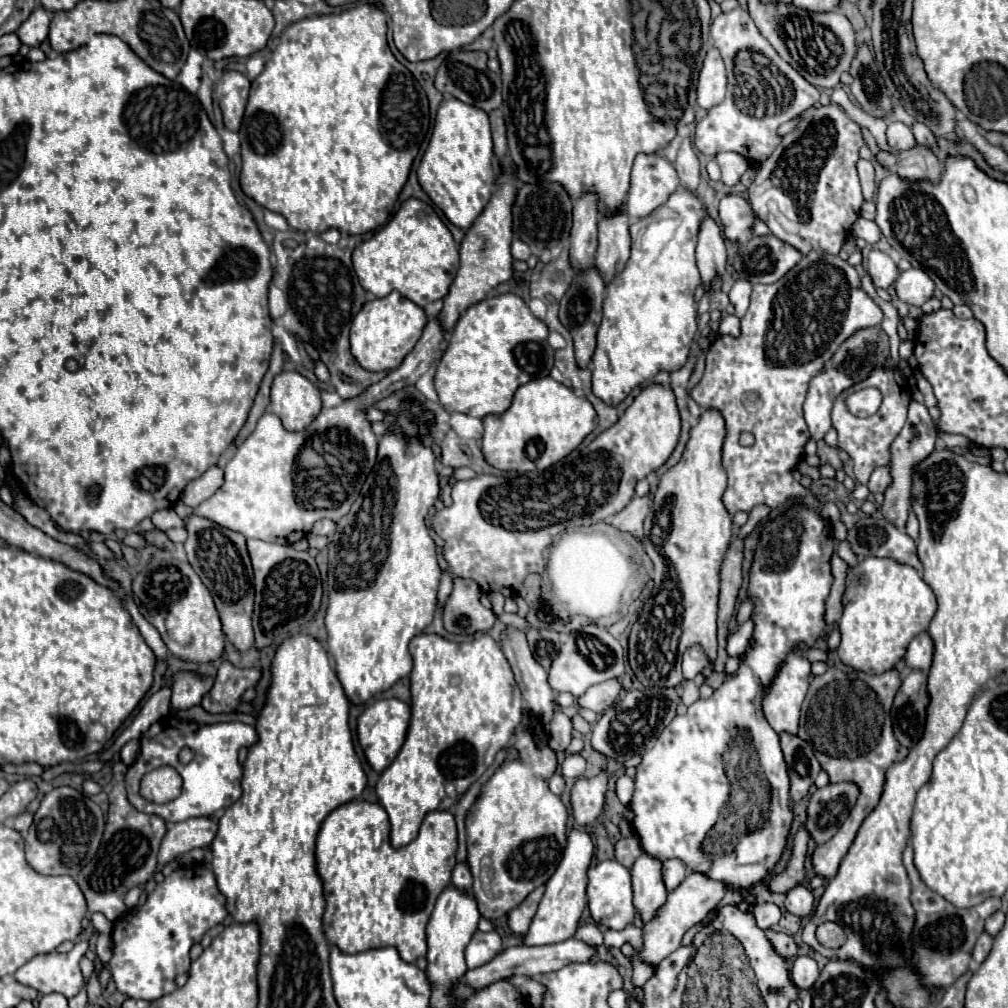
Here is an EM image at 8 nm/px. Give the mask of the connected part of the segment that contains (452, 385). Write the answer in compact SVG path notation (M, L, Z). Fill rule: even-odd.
M505 293L497 295L493 299L479 301L471 305L461 319L457 321L449 341L447 349L437 365L437 375L435 375L435 389L437 395L443 403L443 407L453 413L467 413L471 417L485 417L489 413L505 413L513 401L513 393L521 385L521 381L533 381L535 377L547 377L553 369L553 349L547 343L547 325L539 321L529 307L523 303L519 295Z

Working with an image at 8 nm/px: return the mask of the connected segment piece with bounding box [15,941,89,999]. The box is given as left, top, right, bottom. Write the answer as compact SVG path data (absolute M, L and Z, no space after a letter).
M81 941L69 953L45 953L27 961L15 971L15 979L35 987L39 993L61 993L67 999L75 997L83 987L79 961L87 951L87 941Z

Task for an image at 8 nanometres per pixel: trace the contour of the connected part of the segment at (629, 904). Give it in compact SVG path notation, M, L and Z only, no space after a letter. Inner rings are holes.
M603 861L593 865L587 871L587 899L591 917L597 925L603 925L607 929L625 929L635 919L635 907L633 907L633 889L631 889L631 873L617 861Z

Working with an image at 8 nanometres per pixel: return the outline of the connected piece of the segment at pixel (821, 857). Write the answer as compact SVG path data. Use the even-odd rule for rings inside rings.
M829 667L829 671L821 677L813 677L809 691L801 708L799 721L799 737L813 741L817 747L817 759L823 767L823 771L829 775L831 783L857 783L861 795L837 831L833 839L829 839L825 845L817 847L811 855L813 871L817 877L833 879L837 875L839 865L843 857L847 855L857 829L861 827L863 819L873 811L873 807L879 801L879 795L883 791L885 771L891 763L901 761L907 757L907 749L901 747L891 731L891 703L901 685L899 673L895 669L881 673L881 675L869 675L863 671L853 669L837 669Z

